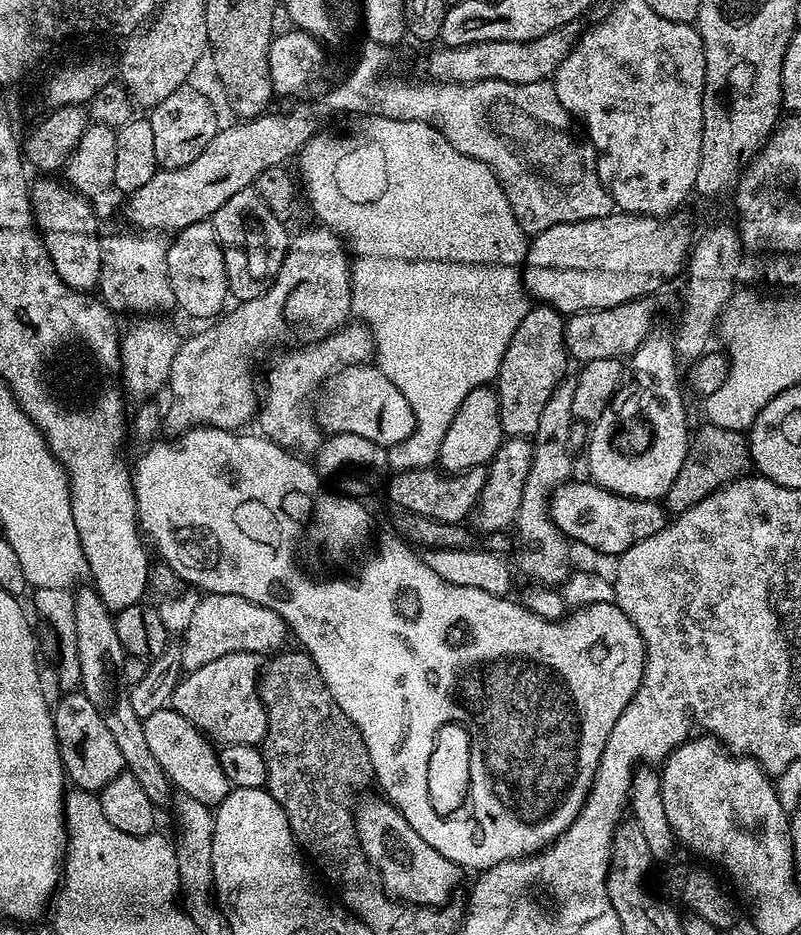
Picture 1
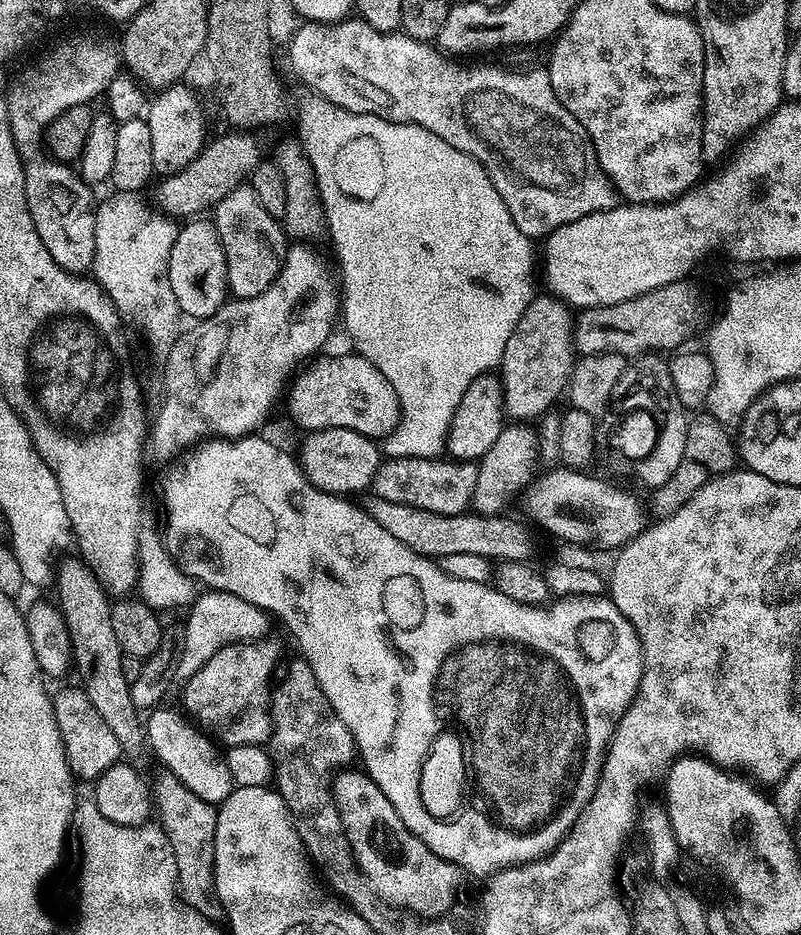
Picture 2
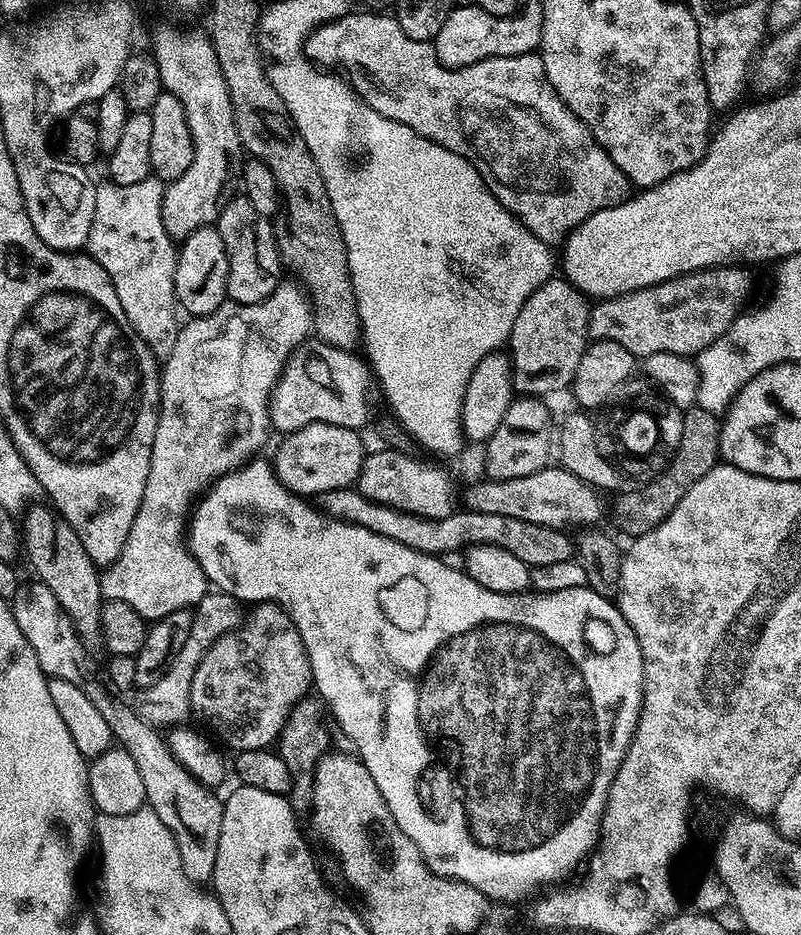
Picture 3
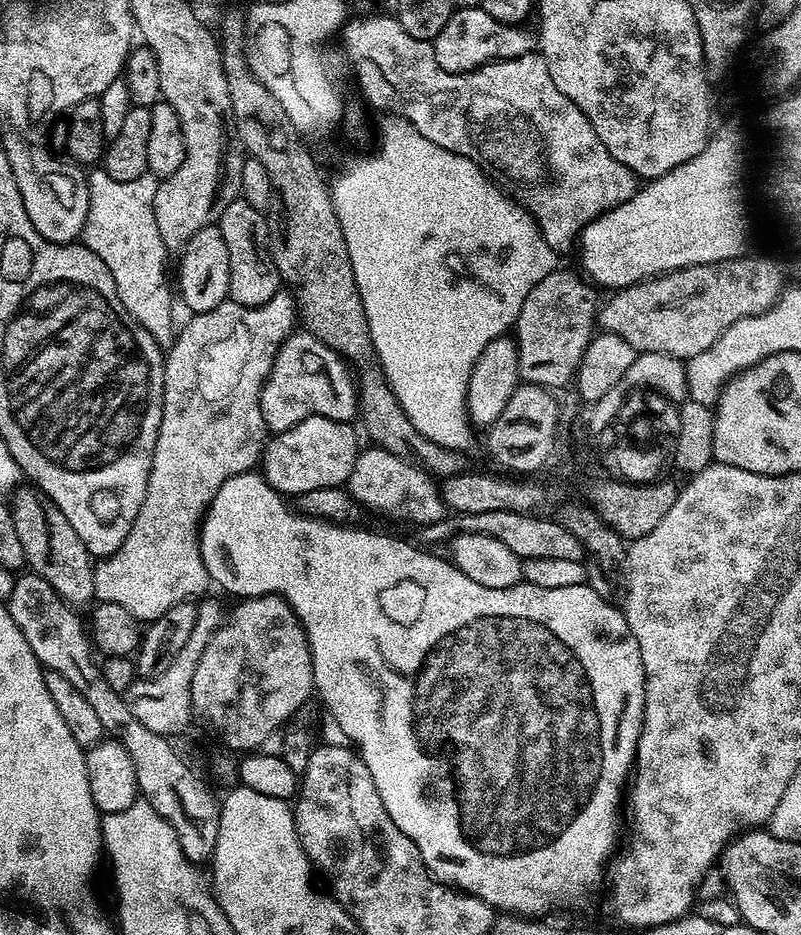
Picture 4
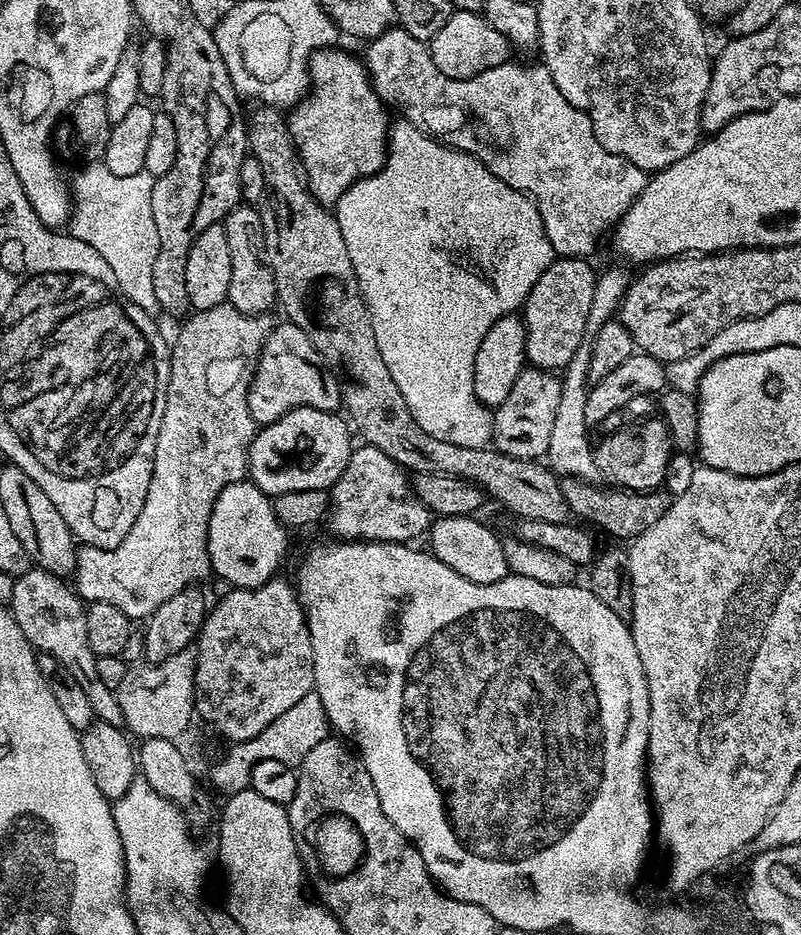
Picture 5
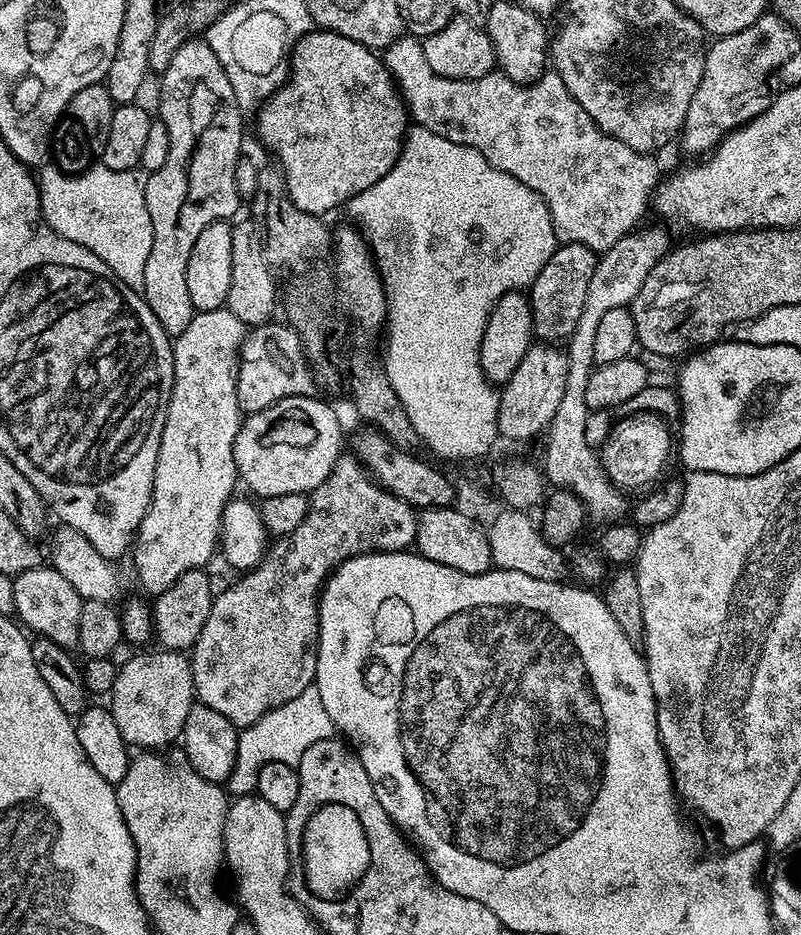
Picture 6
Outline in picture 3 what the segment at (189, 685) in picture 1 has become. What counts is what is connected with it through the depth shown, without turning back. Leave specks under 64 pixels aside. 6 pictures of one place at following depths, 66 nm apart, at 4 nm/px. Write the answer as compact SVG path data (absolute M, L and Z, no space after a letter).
M260 602L239 628L228 632L194 670L192 712L200 715L236 752L272 748L294 705L313 687L312 667L302 634L275 602Z

